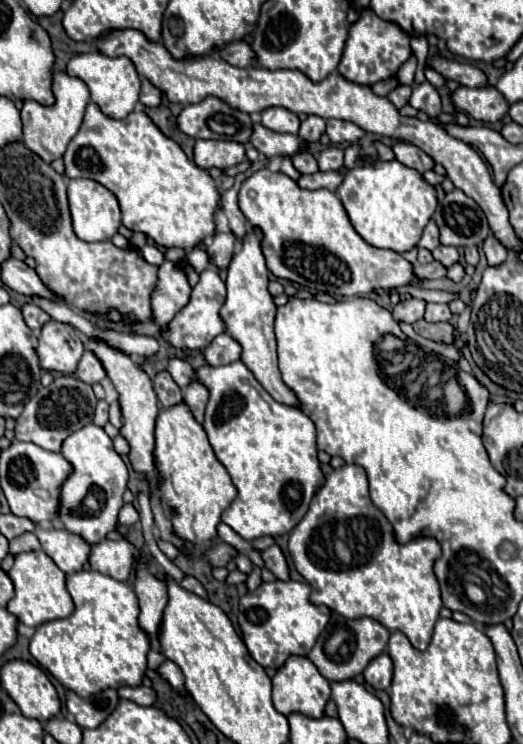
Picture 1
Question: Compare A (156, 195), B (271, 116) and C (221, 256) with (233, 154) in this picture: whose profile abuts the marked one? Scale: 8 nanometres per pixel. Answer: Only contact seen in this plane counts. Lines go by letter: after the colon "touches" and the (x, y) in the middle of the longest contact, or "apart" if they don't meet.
A: touches (198, 166)
B: apart
C: apart

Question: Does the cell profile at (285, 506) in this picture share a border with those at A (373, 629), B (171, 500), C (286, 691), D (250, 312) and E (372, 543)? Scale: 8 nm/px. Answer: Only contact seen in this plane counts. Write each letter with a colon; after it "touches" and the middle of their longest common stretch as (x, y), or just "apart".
A: apart
B: touches (224, 467)
C: apart
D: touches (264, 387)
E: touches (308, 504)

